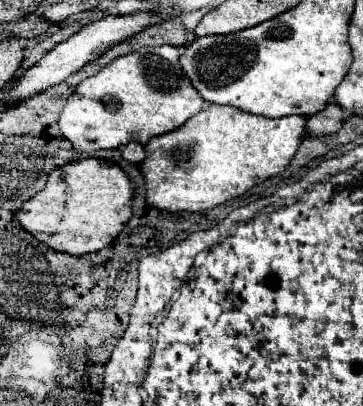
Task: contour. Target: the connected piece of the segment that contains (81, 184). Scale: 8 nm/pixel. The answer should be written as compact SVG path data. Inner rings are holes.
M89 157L71 161L65 167L57 167L49 175L45 187L33 199L23 203L23 207L17 211L17 219L27 233L31 233L35 239L43 241L51 249L71 255L85 255L107 247L121 233L123 225L131 217L131 197L133 197L133 185L119 165L109 165L103 159Z

